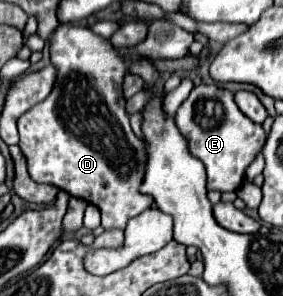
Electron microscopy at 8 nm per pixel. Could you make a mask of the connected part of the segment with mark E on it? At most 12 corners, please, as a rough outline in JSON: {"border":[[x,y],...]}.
{"border":[[196,86],[174,120],[208,190],[238,190],[266,134],[232,92]]}

